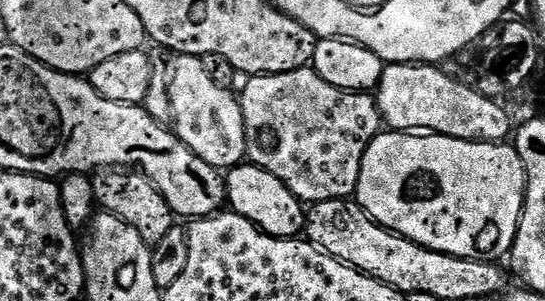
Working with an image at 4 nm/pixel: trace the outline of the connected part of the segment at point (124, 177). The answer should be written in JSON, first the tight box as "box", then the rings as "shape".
{"box":[92,168,176,246],"shape":[[[104,168],[92,176],[94,203],[101,211],[110,212],[116,218],[128,222],[144,242],[153,246],[176,226],[176,213],[168,206],[164,194],[141,170],[124,168]]]}

